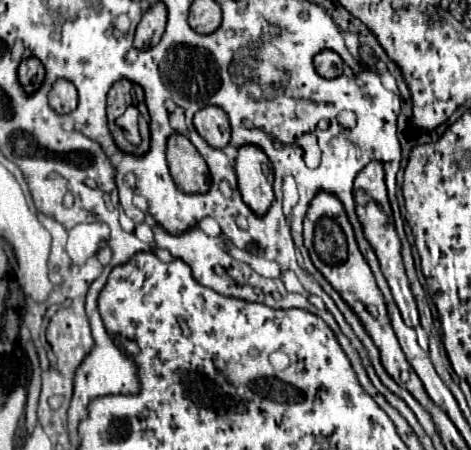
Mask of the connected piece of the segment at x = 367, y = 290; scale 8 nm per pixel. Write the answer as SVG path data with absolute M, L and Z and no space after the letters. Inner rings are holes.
M320 192L312 200L308 214L304 218L304 246L310 250L310 258L312 258L314 266L324 274L324 278L332 284L332 288L342 296L342 300L360 318L364 330L370 334L376 348L380 350L382 366L386 368L386 372L400 386L404 386L412 366L408 364L408 360L406 360L406 356L398 344L398 338L392 330L392 324L390 324L390 318L386 312L384 296L376 286L376 280L372 276L370 266L366 264L364 256L358 250L358 244L354 240L354 232L352 232L352 226L348 222L348 216L346 216L346 212L344 212L344 208L336 196Z

